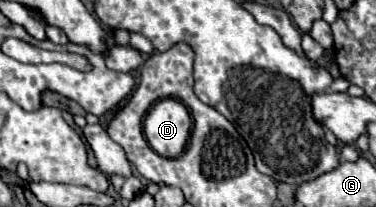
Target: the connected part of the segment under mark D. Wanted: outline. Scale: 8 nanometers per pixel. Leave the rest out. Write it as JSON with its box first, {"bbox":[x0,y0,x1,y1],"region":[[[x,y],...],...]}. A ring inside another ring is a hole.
{"bbox":[143,98,191,158],"region":[[[161,98],[153,104],[153,112],[145,116],[143,132],[157,154],[165,158],[177,158],[185,152],[191,126],[191,114],[181,100]]]}

